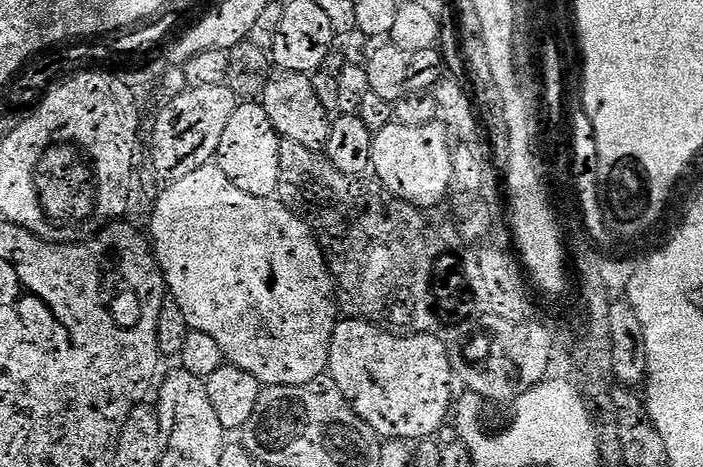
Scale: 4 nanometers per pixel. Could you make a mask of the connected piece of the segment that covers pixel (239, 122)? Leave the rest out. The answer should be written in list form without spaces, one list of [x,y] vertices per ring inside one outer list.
[[[241,103],[234,110],[230,122],[226,126],[226,134],[222,134],[220,151],[218,153],[218,167],[238,186],[238,190],[246,190],[246,194],[254,194],[258,198],[272,198],[280,191],[280,143],[282,137],[274,130],[274,122],[270,122],[270,114],[266,114],[263,103],[256,104]]]

